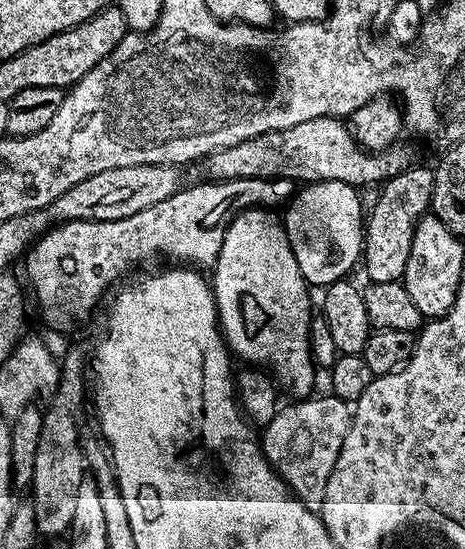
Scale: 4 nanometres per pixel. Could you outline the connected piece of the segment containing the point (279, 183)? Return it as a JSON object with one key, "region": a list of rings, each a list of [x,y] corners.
{"region":[[[226,178],[205,182],[199,186],[186,185],[177,190],[175,196],[159,200],[159,204],[151,204],[151,208],[143,208],[143,212],[135,212],[135,216],[123,216],[123,220],[62,222],[42,234],[24,255],[23,278],[31,294],[33,289],[33,294],[37,297],[37,310],[41,313],[46,328],[69,330],[76,322],[87,321],[89,313],[96,308],[97,301],[122,281],[120,278],[128,272],[129,266],[141,266],[160,254],[170,258],[173,261],[170,263],[173,264],[188,264],[193,268],[216,266],[217,257],[223,248],[223,236],[241,213],[258,208],[277,208],[273,206],[280,202],[288,203],[295,194],[295,184],[290,178]]]}

